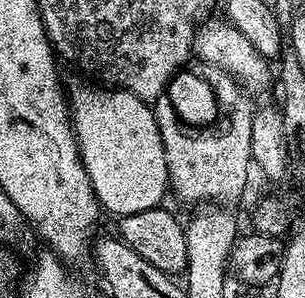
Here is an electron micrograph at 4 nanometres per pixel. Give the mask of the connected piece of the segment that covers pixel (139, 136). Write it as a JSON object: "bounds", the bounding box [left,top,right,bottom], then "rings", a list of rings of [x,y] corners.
{"bounds":[67,85,170,217],"rings":[[[104,85],[76,87],[67,96],[72,121],[72,132],[80,150],[80,160],[90,177],[96,199],[101,208],[115,217],[130,213],[142,213],[146,209],[161,206],[170,191],[166,153],[162,145],[160,130],[156,124],[156,112],[145,100],[123,89],[109,89]]]}

